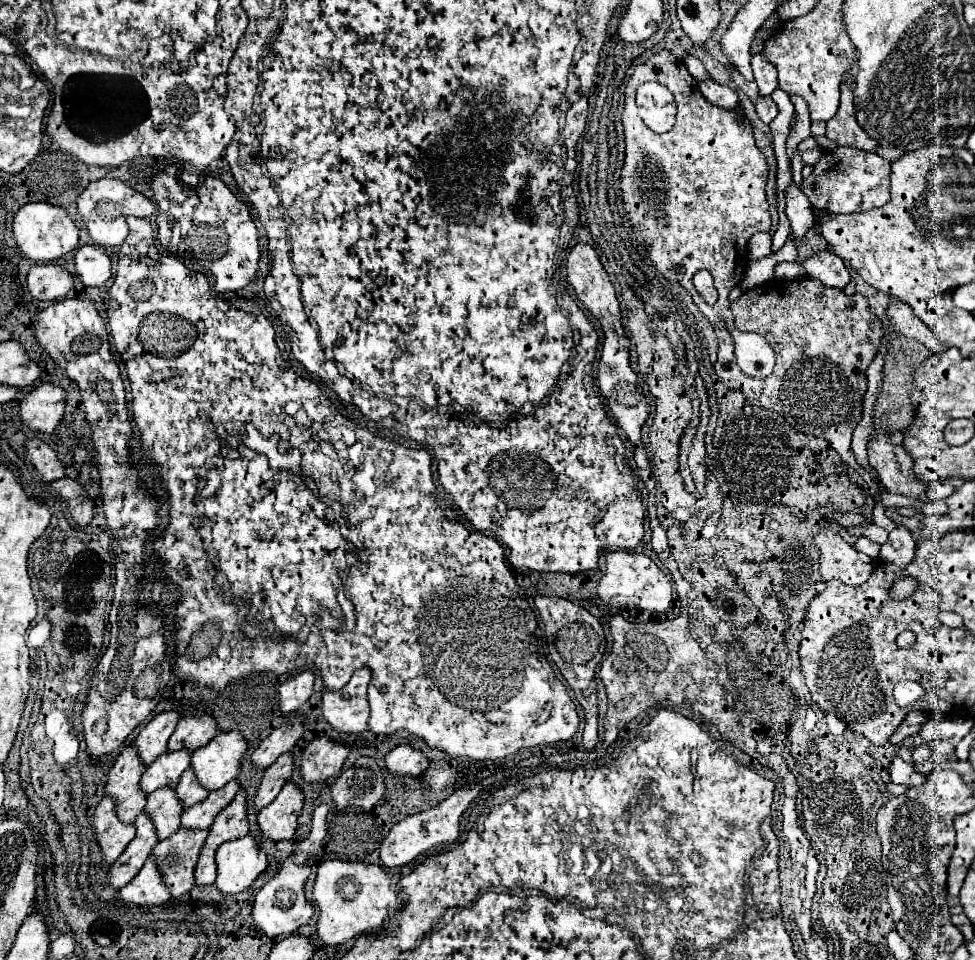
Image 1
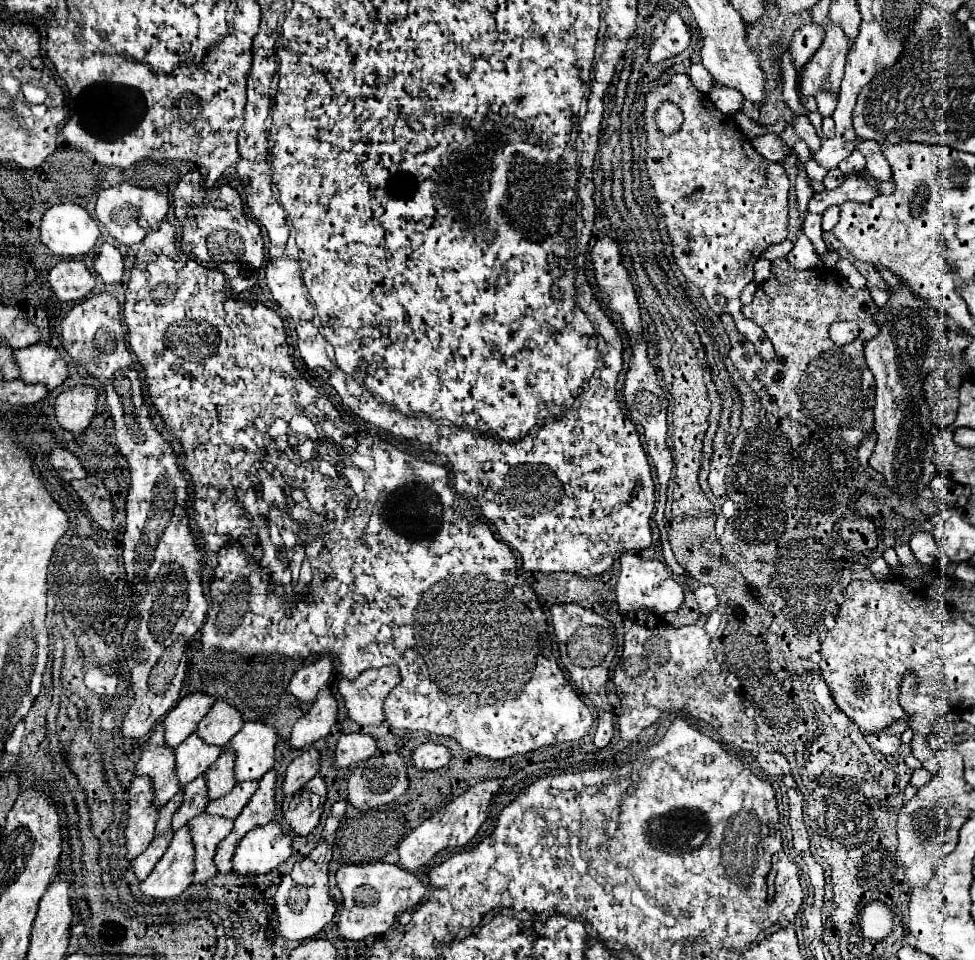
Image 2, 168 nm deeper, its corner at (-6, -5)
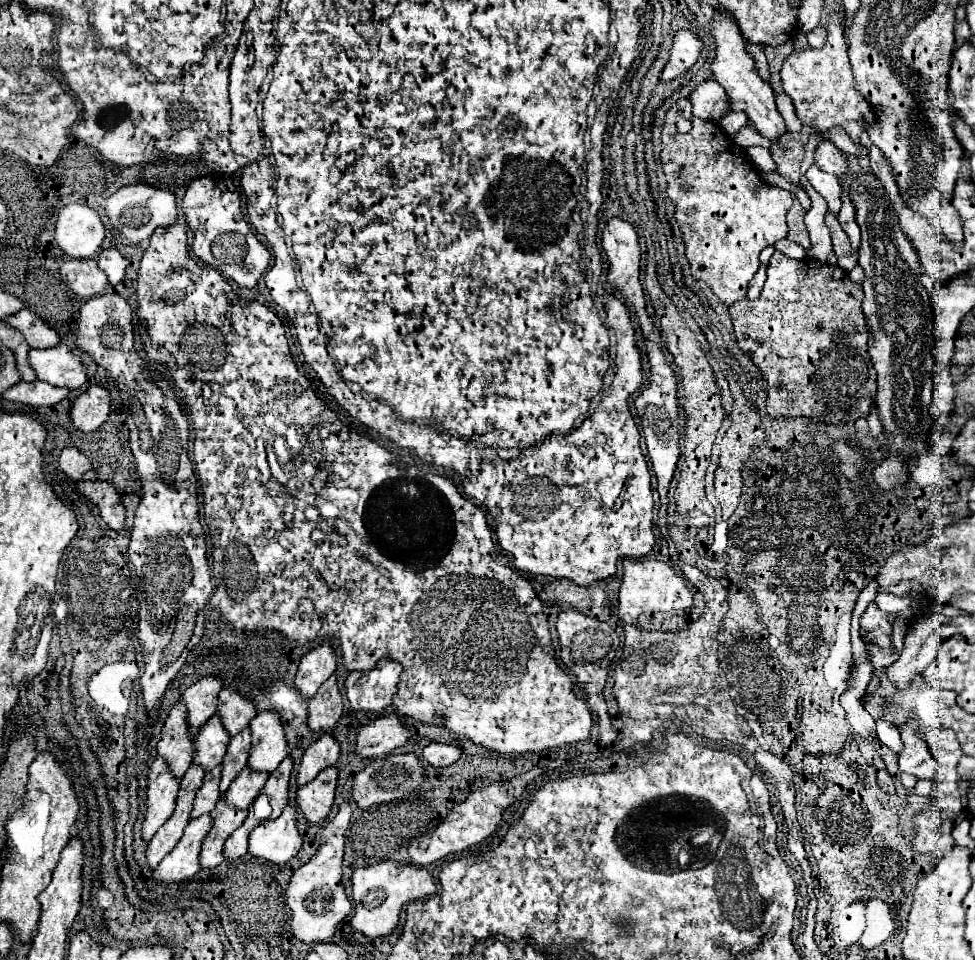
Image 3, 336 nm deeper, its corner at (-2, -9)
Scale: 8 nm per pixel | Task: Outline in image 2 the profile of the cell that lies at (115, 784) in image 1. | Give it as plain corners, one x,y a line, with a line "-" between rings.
157,726
155,734
143,746
141,758
135,766
135,776
149,776
153,784
153,806
161,808
169,802
179,790
179,782
175,782
173,768
173,750
167,750
163,742
163,726

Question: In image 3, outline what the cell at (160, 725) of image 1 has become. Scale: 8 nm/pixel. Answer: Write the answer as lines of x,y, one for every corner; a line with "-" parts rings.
201,678
193,686
189,686
181,700
189,710
189,726
191,728
201,728
217,710
217,696
223,688
221,678

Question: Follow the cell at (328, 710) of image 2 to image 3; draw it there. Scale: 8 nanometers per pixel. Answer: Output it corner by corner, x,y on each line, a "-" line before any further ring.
331,676
309,700
309,728
313,732
331,732
343,714
343,698
337,676

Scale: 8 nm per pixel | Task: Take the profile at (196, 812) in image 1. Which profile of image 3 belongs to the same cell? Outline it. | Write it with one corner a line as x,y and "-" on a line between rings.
245,768
229,786
225,792
225,798
239,808
249,808
253,800
261,794
261,788
265,786
271,772
255,772
251,768

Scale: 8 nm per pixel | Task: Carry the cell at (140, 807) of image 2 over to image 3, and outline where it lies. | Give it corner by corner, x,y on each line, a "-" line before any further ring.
157,756
149,768
147,778
147,814
143,822
143,840
149,842
153,834
171,818
179,784
179,778
171,774
165,758

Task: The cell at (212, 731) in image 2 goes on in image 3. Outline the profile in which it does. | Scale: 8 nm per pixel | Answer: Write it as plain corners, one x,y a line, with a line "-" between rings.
227,686
225,690
221,690
217,708
219,708
217,712
219,712
221,720
223,720
223,726
227,728
227,732
231,736
235,736
243,728
247,728
251,718
257,714
255,704
251,704
251,700
243,698
235,690
235,686

